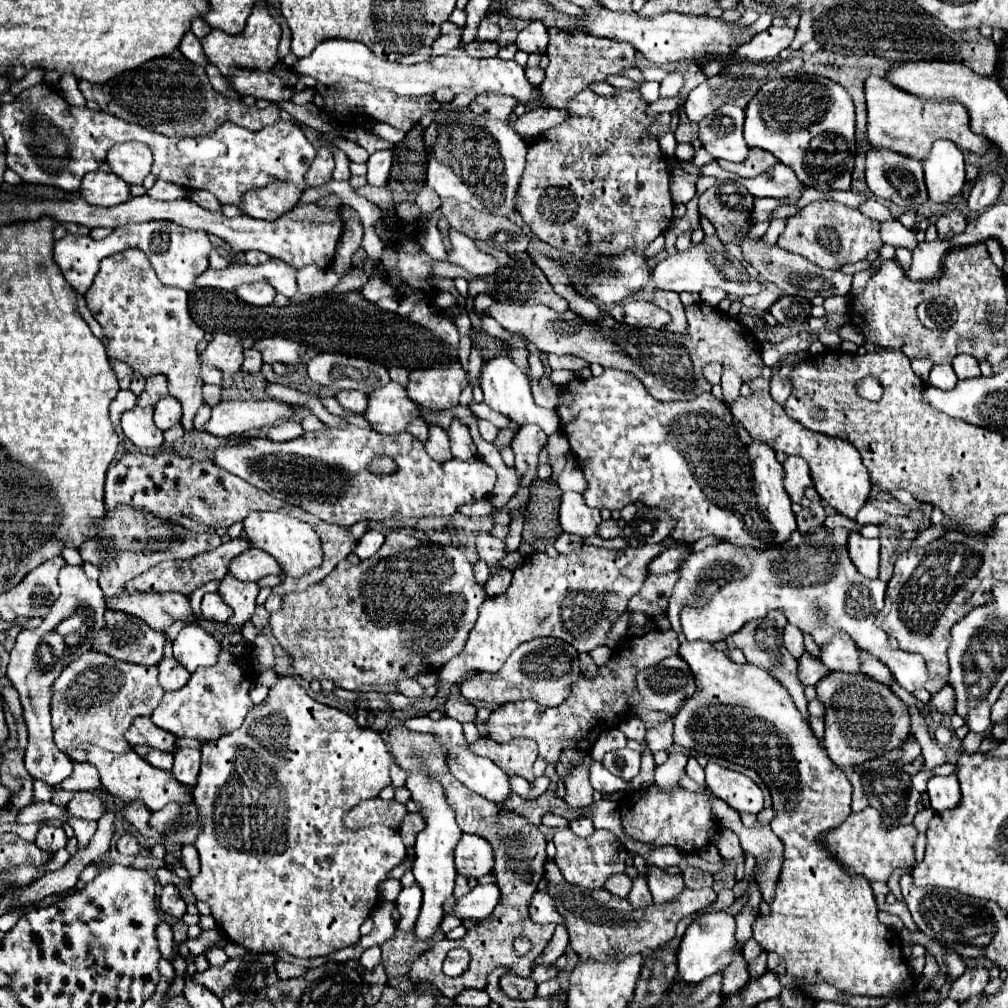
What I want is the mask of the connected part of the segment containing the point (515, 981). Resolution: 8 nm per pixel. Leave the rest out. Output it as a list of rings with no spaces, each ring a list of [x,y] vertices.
[[[504,974],[500,978],[500,988],[508,998],[532,1000],[536,996],[536,982],[530,978],[518,978],[514,974]]]

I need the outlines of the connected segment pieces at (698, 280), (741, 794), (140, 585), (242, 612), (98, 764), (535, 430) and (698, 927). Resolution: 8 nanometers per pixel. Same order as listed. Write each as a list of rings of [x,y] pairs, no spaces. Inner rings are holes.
[[[712,238],[710,244],[702,242],[698,246],[690,246],[686,252],[670,254],[668,258],[656,264],[652,278],[654,278],[656,288],[672,290],[672,292],[694,292],[694,294],[702,292],[704,288],[720,288],[726,294],[748,296],[748,294],[758,294],[760,284],[762,284],[760,280],[748,276],[742,262],[734,258],[718,238]]]
[[[708,762],[706,766],[706,786],[708,790],[728,802],[738,812],[752,812],[758,814],[762,810],[764,798],[762,790],[750,780],[748,776],[722,768],[714,762]]]
[[[240,538],[240,540],[230,540],[230,542],[222,544],[220,548],[212,550],[212,552],[198,554],[198,556],[194,556],[190,560],[160,562],[158,566],[150,568],[148,572],[144,572],[144,574],[136,576],[134,580],[130,580],[130,584],[126,584],[126,590],[130,590],[130,592],[148,592],[148,590],[154,590],[154,592],[182,592],[184,596],[190,596],[204,582],[222,578],[226,574],[228,566],[230,566],[230,558],[240,556],[246,548],[248,548],[248,542],[244,538]]]
[[[226,574],[222,580],[218,580],[218,594],[222,600],[234,608],[232,618],[228,620],[234,626],[242,626],[248,622],[256,608],[256,596],[260,592],[260,586],[256,582],[242,582],[236,576]]]
[[[130,746],[126,748],[124,754],[112,754],[102,748],[86,748],[86,754],[88,754],[86,762],[92,764],[100,774],[102,788],[112,792],[114,796],[118,796],[122,802],[142,800],[152,812],[156,812],[158,808],[166,806],[168,802],[184,804],[188,794],[192,792],[190,786],[184,786],[178,780],[174,780],[174,776],[168,770],[158,770],[158,768],[146,764]]]
[[[522,426],[512,440],[516,456],[516,470],[522,476],[522,486],[528,486],[536,478],[538,452],[546,444],[548,436],[540,426]]]
[[[708,912],[700,918],[696,918],[682,942],[680,942],[680,948],[678,948],[678,976],[684,980],[684,982],[690,982],[690,984],[698,984],[702,982],[704,978],[716,974],[716,972],[722,972],[732,960],[736,954],[742,952],[742,944],[738,944],[736,940],[736,924],[734,924],[734,916],[732,914],[726,914],[726,912]]]

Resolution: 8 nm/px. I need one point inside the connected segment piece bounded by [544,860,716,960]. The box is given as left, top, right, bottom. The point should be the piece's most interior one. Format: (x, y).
(591, 936)

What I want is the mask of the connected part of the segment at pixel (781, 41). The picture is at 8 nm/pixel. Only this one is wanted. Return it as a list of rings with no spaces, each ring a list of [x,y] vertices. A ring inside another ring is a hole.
[[[770,26],[768,30],[756,34],[750,42],[746,42],[734,54],[740,62],[768,62],[780,54],[780,50],[788,48],[796,36],[796,28],[790,26]]]

